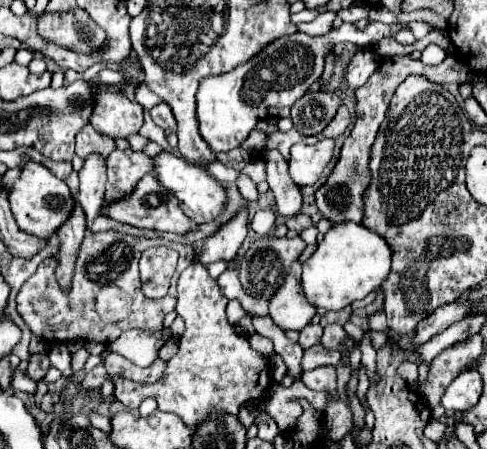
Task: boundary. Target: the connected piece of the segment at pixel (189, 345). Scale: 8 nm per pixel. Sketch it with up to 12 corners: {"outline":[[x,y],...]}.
{"outline":[[206,267],[178,279],[186,321],[158,383],[112,377],[196,429],[270,389],[268,357],[226,317]]}

